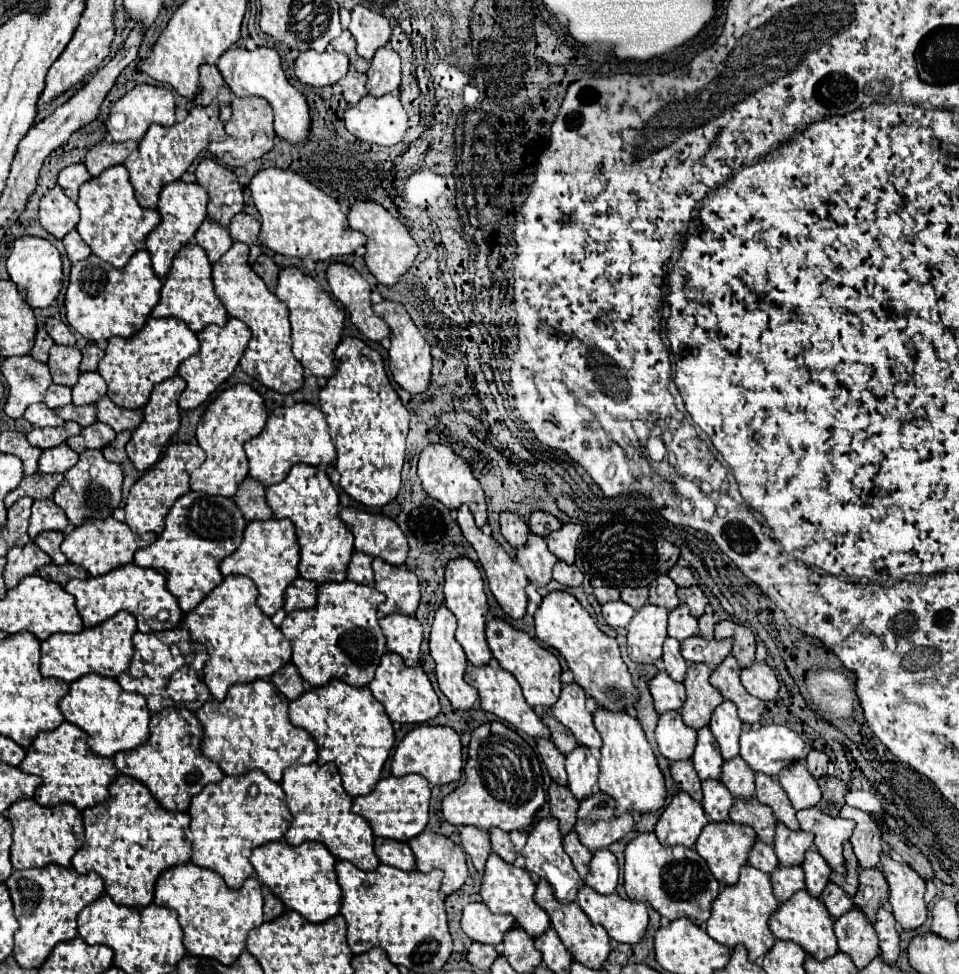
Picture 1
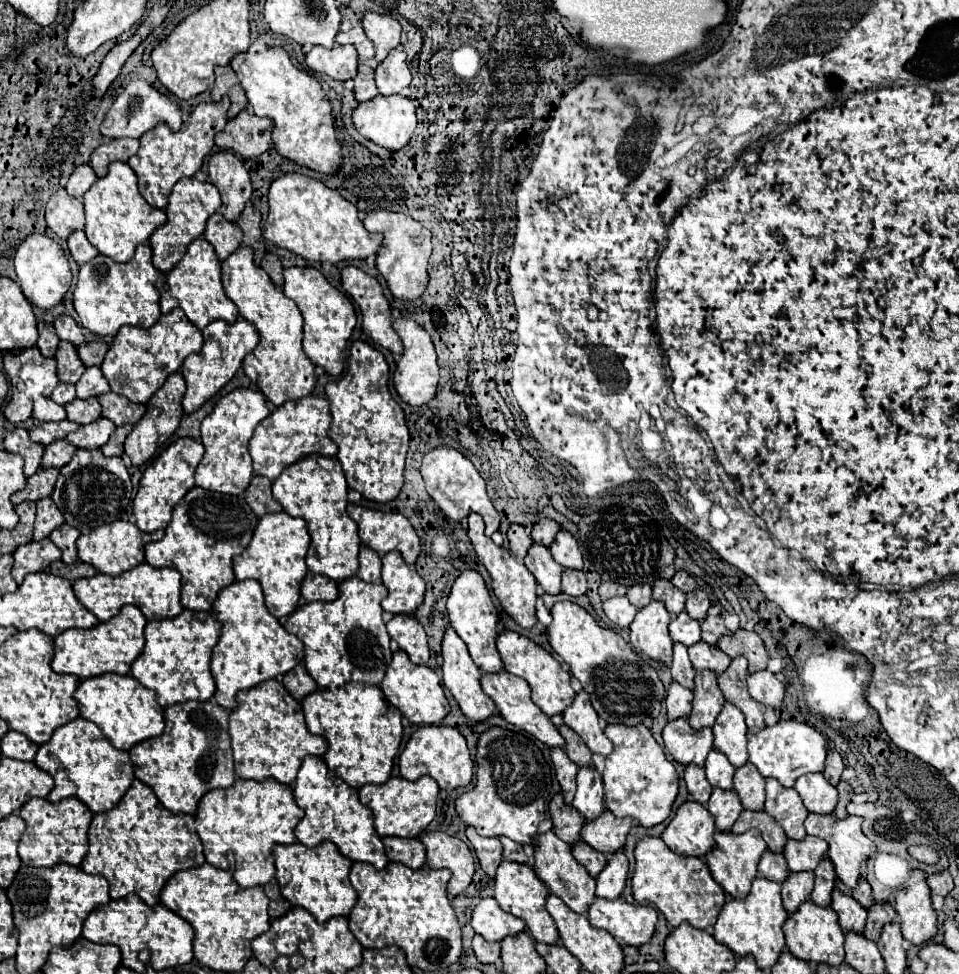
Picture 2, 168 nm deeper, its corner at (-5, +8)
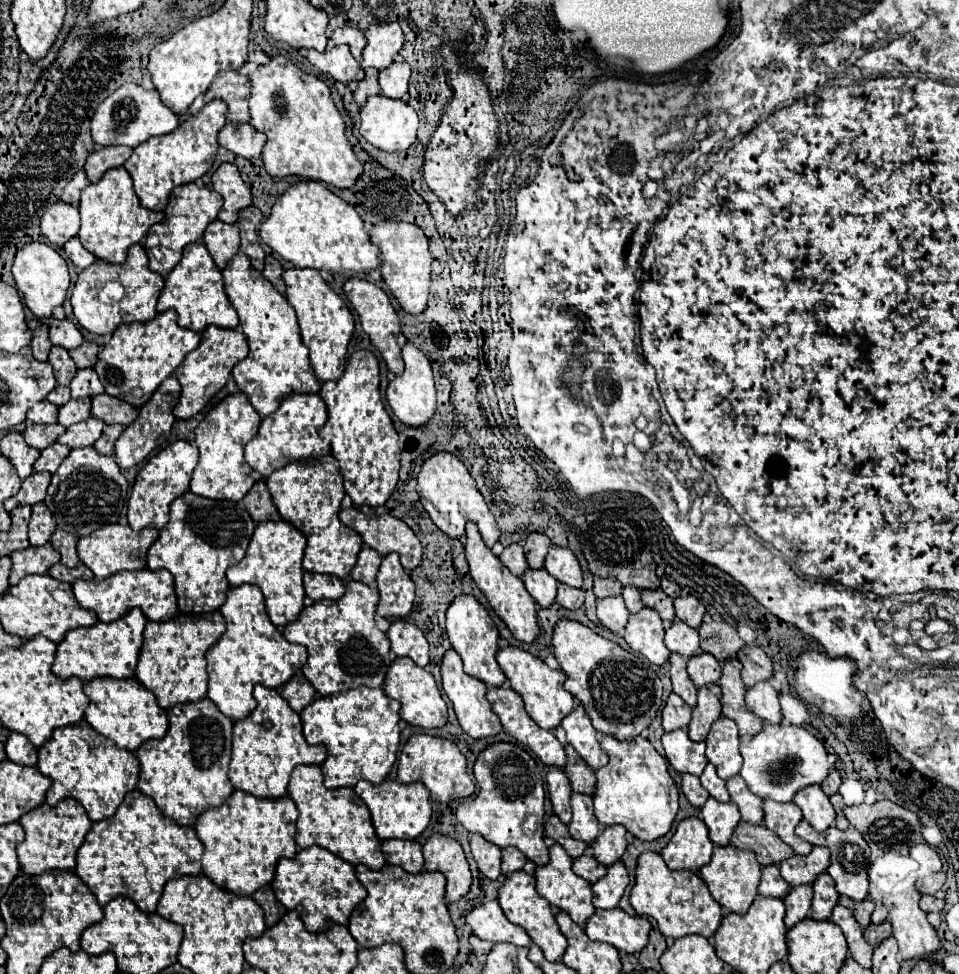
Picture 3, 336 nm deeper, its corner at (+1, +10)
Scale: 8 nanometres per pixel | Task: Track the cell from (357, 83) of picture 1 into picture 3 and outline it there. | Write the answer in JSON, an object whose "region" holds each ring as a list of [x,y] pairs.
{"region":[[[366,68],[364,70],[364,80],[356,82],[354,88],[354,100],[358,106],[366,104],[366,98],[372,94],[380,94],[380,86],[378,86],[378,70],[376,68]]]}

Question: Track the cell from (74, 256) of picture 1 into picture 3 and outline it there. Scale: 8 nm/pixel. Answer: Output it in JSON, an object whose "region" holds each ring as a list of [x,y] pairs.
{"region":[[[74,236],[72,240],[68,240],[64,246],[62,246],[62,250],[66,252],[66,256],[78,266],[78,268],[88,268],[96,258],[80,244],[80,240],[78,240],[78,236]]]}

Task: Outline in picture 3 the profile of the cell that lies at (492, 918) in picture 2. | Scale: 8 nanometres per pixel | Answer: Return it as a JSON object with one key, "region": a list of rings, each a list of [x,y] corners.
{"region":[[[492,900],[492,902],[484,902],[476,908],[472,908],[468,914],[466,914],[466,922],[470,924],[472,932],[480,938],[480,940],[488,940],[488,942],[510,942],[510,944],[516,944],[516,946],[528,946],[530,944],[530,938],[526,936],[526,932],[512,924],[498,900]]]}

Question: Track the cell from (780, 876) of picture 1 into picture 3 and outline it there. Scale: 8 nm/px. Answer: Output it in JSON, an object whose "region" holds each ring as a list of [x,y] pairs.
{"region":[[[800,884],[796,888],[790,888],[788,896],[784,898],[784,906],[786,906],[786,916],[784,922],[788,928],[792,928],[798,920],[808,916],[812,904],[812,886],[810,884]]]}

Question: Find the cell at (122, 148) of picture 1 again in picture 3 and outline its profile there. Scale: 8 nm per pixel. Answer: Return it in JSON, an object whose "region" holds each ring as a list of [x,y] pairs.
{"region":[[[100,146],[86,160],[84,170],[86,170],[88,180],[98,182],[106,170],[122,166],[130,154],[132,154],[132,148],[128,146]]]}

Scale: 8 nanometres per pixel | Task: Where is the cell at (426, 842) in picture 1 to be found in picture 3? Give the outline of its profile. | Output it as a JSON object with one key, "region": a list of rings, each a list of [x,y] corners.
{"region":[[[432,834],[424,844],[424,860],[426,860],[426,870],[430,872],[438,870],[446,876],[448,902],[456,902],[462,896],[466,896],[472,884],[472,876],[468,860],[458,840],[444,834]]]}

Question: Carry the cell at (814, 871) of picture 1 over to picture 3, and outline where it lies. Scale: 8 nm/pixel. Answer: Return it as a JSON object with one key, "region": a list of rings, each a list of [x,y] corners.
{"region":[[[828,872],[818,874],[814,880],[814,900],[812,900],[812,912],[810,916],[814,920],[826,920],[830,918],[832,908],[838,904],[838,892],[834,888],[834,880],[828,876]]]}

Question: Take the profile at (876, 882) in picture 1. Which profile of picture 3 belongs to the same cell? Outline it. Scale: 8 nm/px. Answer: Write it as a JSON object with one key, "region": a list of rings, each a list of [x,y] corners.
{"region":[[[882,922],[882,924],[870,924],[868,928],[864,928],[864,938],[870,946],[878,946],[884,938],[888,938],[892,934],[892,926],[890,922]]]}

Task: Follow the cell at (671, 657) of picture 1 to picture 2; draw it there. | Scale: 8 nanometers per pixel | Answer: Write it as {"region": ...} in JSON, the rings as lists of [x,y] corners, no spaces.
{"region":[[[674,644],[674,660],[672,660],[672,678],[674,678],[674,682],[678,682],[678,684],[682,684],[682,686],[686,686],[686,688],[690,688],[690,690],[694,690],[694,676],[696,676],[696,672],[694,672],[694,668],[692,668],[692,664],[690,664],[690,658],[688,658],[688,648],[686,646],[682,646],[682,644]]]}

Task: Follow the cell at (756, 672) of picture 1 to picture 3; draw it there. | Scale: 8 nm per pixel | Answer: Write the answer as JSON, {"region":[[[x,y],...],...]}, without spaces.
{"region":[[[756,682],[752,688],[746,690],[746,706],[756,716],[778,724],[782,720],[778,692],[768,682]]]}

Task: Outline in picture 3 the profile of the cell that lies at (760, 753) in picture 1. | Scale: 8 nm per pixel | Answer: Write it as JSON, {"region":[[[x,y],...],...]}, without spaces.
{"region":[[[776,724],[762,728],[756,736],[740,746],[744,758],[740,776],[748,788],[760,798],[772,798],[776,802],[790,802],[792,796],[810,784],[822,784],[830,772],[828,752],[824,744],[806,728]]]}

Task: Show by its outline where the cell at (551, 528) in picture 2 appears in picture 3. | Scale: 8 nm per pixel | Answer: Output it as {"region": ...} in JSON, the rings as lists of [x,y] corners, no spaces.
{"region":[[[540,532],[528,534],[528,538],[524,542],[524,552],[526,552],[530,568],[542,568],[548,548],[550,548],[550,540],[544,534],[540,534]]]}

